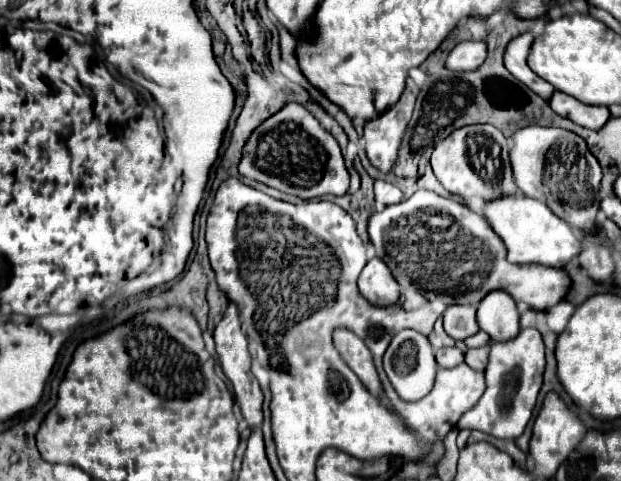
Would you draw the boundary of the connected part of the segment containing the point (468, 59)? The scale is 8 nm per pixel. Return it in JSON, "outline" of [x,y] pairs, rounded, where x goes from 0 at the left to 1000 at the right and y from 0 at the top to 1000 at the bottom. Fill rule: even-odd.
{"outline":[[[750,83],[750,87],[741,87],[725,108],[718,137],[731,150],[767,146],[783,125],[783,112],[786,112],[786,96],[779,83]]]}

